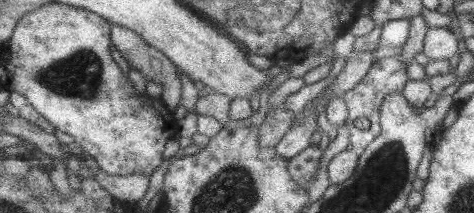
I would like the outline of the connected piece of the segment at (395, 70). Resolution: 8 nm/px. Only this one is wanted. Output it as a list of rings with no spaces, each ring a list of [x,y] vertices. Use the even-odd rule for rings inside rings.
[[[385,57],[375,63],[375,67],[365,76],[364,81],[361,81],[355,89],[348,91],[344,98],[347,100],[348,106],[350,107],[350,119],[347,123],[347,127],[351,129],[352,148],[360,150],[361,152],[369,147],[371,143],[379,137],[381,133],[381,117],[379,115],[381,102],[393,92],[401,92],[406,84],[407,78],[407,68],[405,64],[401,62],[401,57]],[[367,118],[371,121],[372,126],[368,131],[363,131],[359,127],[355,127],[357,119]]]

